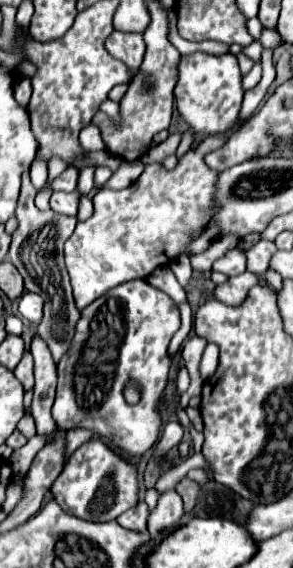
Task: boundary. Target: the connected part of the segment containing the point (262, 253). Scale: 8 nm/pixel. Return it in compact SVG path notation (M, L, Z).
M258 241L254 247L246 251L246 261L248 261L248 271L252 273L264 273L268 269L270 257L276 253L276 245L272 241Z

